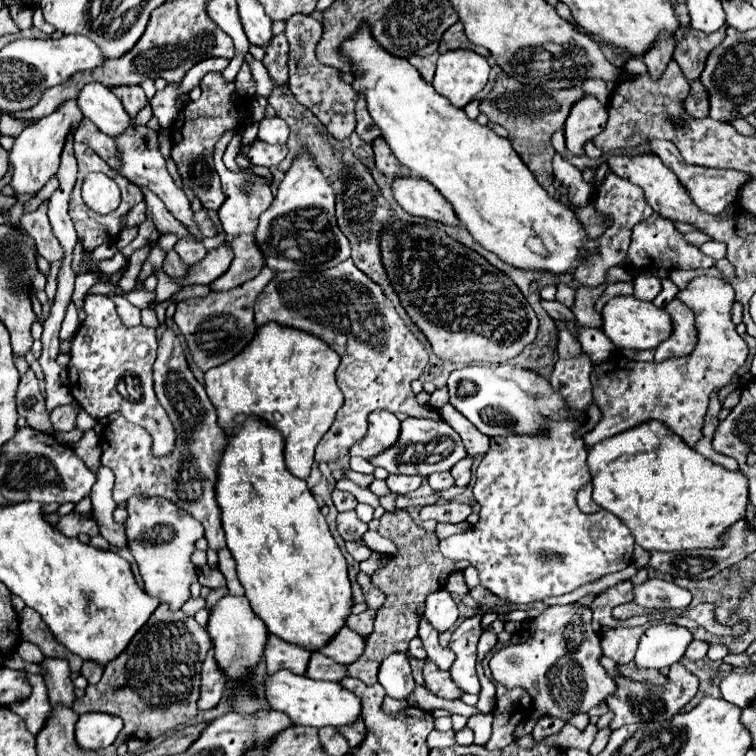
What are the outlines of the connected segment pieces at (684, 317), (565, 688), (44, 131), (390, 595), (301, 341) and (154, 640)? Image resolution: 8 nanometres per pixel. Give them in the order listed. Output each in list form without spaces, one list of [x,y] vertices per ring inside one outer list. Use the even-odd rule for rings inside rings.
[[[677,298],[671,300],[665,308],[675,320],[675,332],[667,342],[659,344],[655,352],[655,362],[665,362],[673,356],[689,356],[697,344],[697,326],[693,312]]]
[[[549,606],[529,624],[529,640],[510,644],[493,654],[489,668],[493,678],[503,686],[521,686],[531,694],[533,714],[517,724],[513,738],[531,734],[541,716],[553,716],[569,722],[571,716],[587,712],[615,692],[615,682],[599,664],[601,642],[591,628],[591,610],[575,610],[575,606]]]
[[[67,100],[53,114],[45,116],[43,120],[39,120],[33,126],[27,126],[17,136],[15,146],[9,152],[9,162],[15,166],[13,180],[11,180],[11,186],[15,188],[15,192],[19,192],[19,194],[35,194],[45,186],[45,182],[51,176],[57,174],[65,138],[67,138],[69,132],[73,132],[81,124],[81,120],[83,120],[83,114],[81,114],[81,110],[77,106],[77,100]]]
[[[397,510],[393,514],[387,512],[381,518],[379,534],[393,540],[399,548],[399,554],[391,556],[389,564],[373,576],[373,582],[387,594],[387,600],[385,600],[383,608],[377,612],[375,632],[369,638],[365,638],[367,648],[365,648],[363,656],[355,664],[349,664],[349,676],[359,678],[365,684],[377,682],[377,670],[379,670],[379,664],[383,662],[383,658],[387,658],[393,652],[409,650],[409,642],[417,636],[417,626],[419,626],[417,608],[423,608],[425,598],[429,594],[441,590],[445,580],[453,572],[465,570],[469,566],[463,560],[457,562],[457,560],[445,558],[439,552],[439,538],[435,536],[435,532],[429,532],[429,530],[417,526],[405,510]]]
[[[271,324],[271,328],[259,328],[259,336],[235,360],[205,372],[205,388],[225,434],[235,432],[233,420],[239,414],[251,414],[267,424],[273,424],[273,414],[279,414],[275,428],[285,440],[287,470],[305,480],[311,472],[315,446],[331,428],[343,404],[343,394],[335,384],[337,366],[339,354],[323,340],[315,340],[307,332],[295,332],[295,328],[275,328]]]
[[[159,604],[141,632],[135,634],[127,650],[105,666],[103,678],[97,686],[87,686],[85,698],[75,700],[73,710],[85,714],[91,710],[117,714],[123,718],[125,728],[117,744],[135,736],[141,740],[157,738],[171,732],[197,716],[199,700],[199,672],[211,648],[207,630],[195,618],[181,610],[169,610],[169,604]],[[161,714],[167,714],[161,718]]]

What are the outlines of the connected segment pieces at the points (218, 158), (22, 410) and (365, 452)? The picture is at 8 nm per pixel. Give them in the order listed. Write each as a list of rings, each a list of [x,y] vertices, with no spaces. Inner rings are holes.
[[[227,132],[223,134],[223,138],[217,142],[215,146],[215,170],[221,178],[221,184],[223,184],[223,192],[225,192],[225,202],[223,202],[223,208],[219,208],[219,220],[221,220],[221,226],[225,230],[225,234],[229,234],[229,238],[235,238],[239,234],[255,234],[257,226],[259,226],[259,216],[273,204],[273,194],[271,194],[271,188],[259,178],[259,176],[251,176],[247,172],[231,172],[225,168],[223,164],[223,152],[227,148],[227,144],[231,142],[233,134]]]
[[[29,370],[19,382],[17,410],[19,410],[19,416],[23,416],[31,428],[49,432],[49,434],[53,432],[53,426],[49,422],[49,412],[45,410],[45,400],[43,400],[43,394],[39,390],[39,382],[33,370]]]
[[[387,410],[371,412],[367,434],[353,444],[349,454],[369,458],[375,452],[383,452],[383,448],[389,448],[399,438],[399,424],[399,418]]]

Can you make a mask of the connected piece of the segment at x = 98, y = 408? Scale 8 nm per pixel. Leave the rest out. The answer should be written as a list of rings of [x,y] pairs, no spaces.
[[[87,296],[85,312],[87,318],[71,340],[71,362],[67,366],[71,396],[97,420],[119,412],[129,422],[143,426],[153,436],[153,452],[165,456],[175,446],[175,428],[153,392],[151,366],[157,354],[155,328],[127,328],[109,296]]]

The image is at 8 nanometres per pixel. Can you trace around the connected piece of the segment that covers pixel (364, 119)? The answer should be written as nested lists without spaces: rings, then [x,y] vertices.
[[[357,94],[357,110],[355,110],[355,114],[357,114],[357,130],[355,130],[357,136],[363,142],[367,142],[367,144],[373,146],[373,142],[377,138],[381,138],[381,132],[379,132],[377,124],[373,122],[373,118],[367,112],[367,102],[365,102],[363,94]]]

